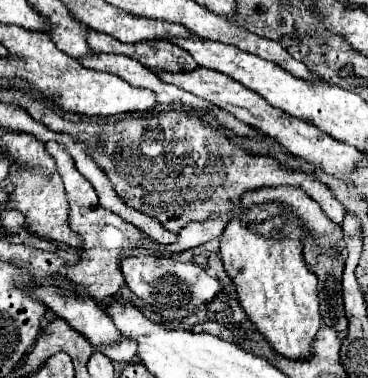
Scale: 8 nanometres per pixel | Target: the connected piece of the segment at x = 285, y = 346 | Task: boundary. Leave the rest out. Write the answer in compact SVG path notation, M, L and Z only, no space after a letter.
M256 206L250 214L228 222L220 236L220 256L226 272L232 276L238 300L254 328L274 348L276 354L290 360L308 360L312 356L314 338L322 326L318 310L318 280L306 268L302 258L302 228L292 220L282 230L284 236L262 238L248 232L250 222L260 222L278 214L278 206Z

